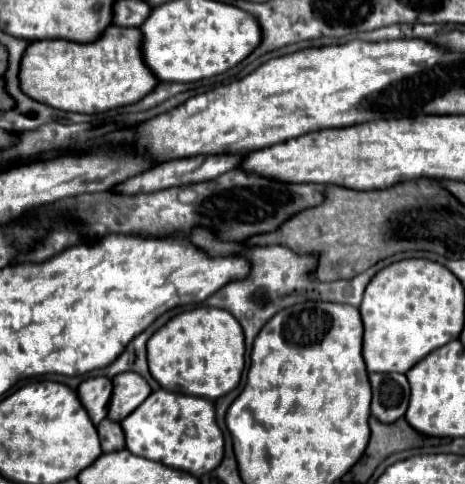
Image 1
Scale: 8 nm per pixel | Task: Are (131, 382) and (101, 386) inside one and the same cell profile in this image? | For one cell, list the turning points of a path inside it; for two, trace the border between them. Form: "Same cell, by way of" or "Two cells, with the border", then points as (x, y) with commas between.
Two cells, with the border (106, 418), (108, 413), (108, 402), (110, 401), (113, 390), (112, 378)

